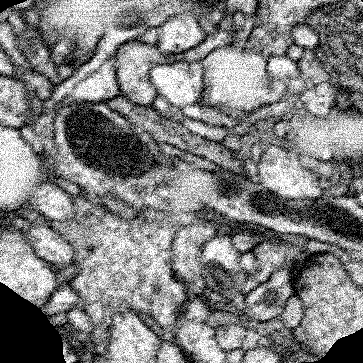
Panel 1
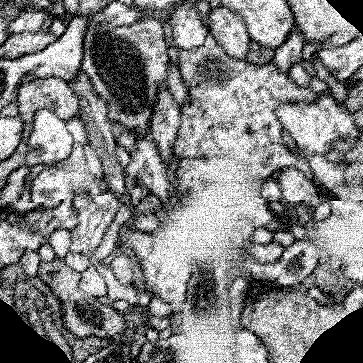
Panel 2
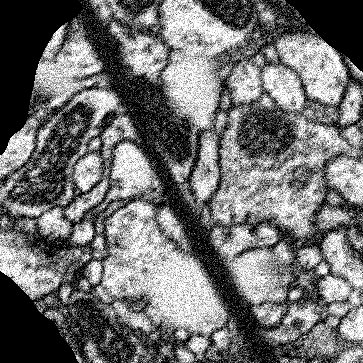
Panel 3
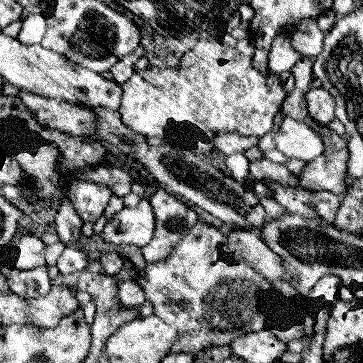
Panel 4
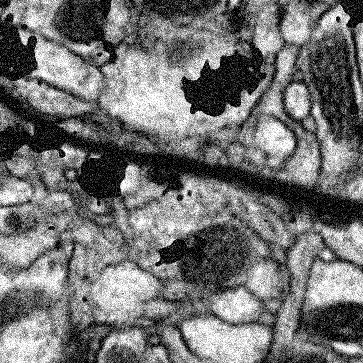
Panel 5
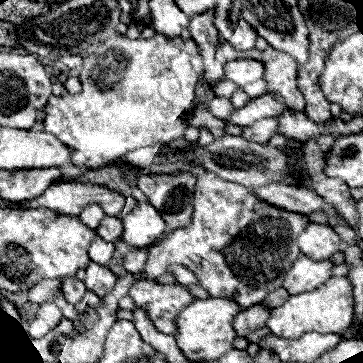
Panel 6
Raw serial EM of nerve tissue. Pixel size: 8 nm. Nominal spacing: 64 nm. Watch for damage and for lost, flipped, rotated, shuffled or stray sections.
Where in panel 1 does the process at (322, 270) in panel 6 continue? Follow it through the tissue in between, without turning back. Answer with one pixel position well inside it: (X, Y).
(46, 243)

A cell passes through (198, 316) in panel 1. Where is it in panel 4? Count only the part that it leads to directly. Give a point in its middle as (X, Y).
(112, 263)

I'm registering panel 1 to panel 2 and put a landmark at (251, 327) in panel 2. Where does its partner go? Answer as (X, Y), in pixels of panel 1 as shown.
(337, 265)

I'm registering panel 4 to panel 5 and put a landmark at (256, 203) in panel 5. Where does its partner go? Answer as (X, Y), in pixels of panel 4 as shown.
(273, 253)

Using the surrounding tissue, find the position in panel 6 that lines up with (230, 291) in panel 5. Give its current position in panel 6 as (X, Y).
(289, 269)

